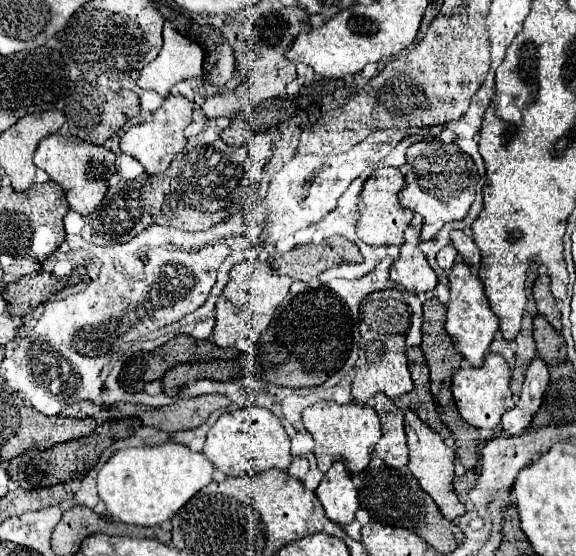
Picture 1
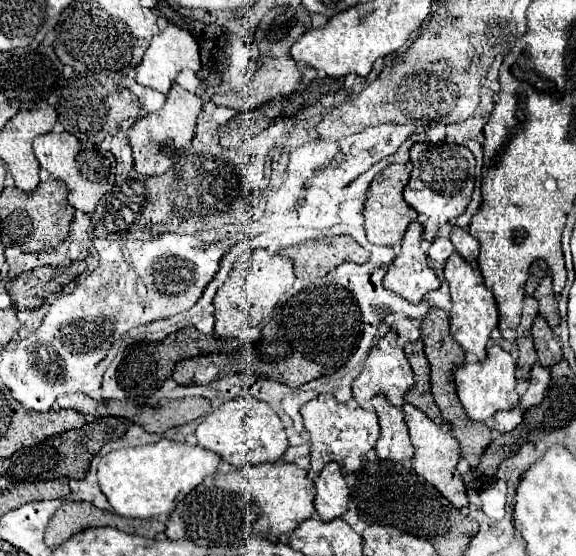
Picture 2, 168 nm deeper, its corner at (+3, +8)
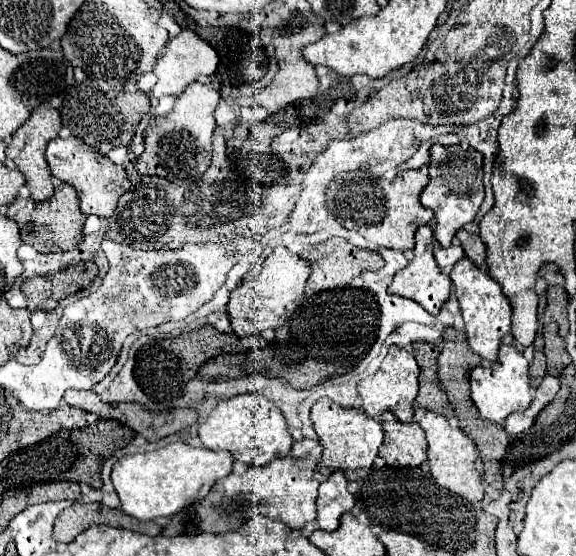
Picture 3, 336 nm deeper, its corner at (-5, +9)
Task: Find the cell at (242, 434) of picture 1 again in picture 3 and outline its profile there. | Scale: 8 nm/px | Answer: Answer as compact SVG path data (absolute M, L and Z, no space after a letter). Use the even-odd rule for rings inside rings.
M259 393L235 395L227 401L221 401L211 411L207 421L199 425L199 439L203 441L205 449L227 449L237 461L243 461L249 467L267 465L273 459L287 457L293 445L283 413Z

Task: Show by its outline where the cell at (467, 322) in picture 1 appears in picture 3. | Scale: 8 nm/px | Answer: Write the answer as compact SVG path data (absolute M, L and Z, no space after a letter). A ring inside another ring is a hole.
M467 257L461 259L459 263L455 263L455 267L451 271L451 281L455 285L455 295L459 299L461 315L465 319L467 341L469 341L471 349L479 357L495 363L501 339L503 339L503 335L509 333L509 327L511 327L511 305L509 305L507 297L503 295L501 285L489 277L485 267L473 265Z

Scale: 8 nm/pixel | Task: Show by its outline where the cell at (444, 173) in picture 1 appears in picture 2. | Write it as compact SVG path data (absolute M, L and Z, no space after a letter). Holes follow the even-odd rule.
M419 142L411 146L411 164L413 164L413 170L403 190L403 198L407 200L409 206L413 206L419 214L427 218L423 238L433 240L437 228L449 222L451 218L463 214L467 204L471 202L471 192L473 192L471 172L475 168L475 158L469 152L469 148L459 144Z

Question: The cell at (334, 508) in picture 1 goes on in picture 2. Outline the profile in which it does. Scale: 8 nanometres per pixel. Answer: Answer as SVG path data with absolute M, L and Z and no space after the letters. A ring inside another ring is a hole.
M331 462L327 464L317 482L317 496L315 496L315 510L323 522L335 520L347 512L349 504L349 486L341 474L341 466Z

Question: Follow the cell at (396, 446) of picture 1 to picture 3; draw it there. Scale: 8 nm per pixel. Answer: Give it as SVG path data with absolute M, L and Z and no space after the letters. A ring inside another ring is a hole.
M383 413L381 427L385 439L379 457L383 457L389 467L419 467L427 461L425 431L417 423L401 423L393 413Z

